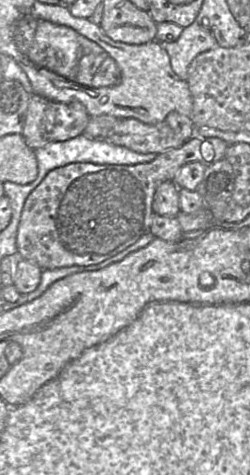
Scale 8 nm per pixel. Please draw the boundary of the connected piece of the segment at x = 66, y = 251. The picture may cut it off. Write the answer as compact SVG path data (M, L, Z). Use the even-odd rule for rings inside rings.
M192 137L187 140L182 146L178 148L169 149L161 154L158 154L157 157L147 163L140 163L136 165L109 165L109 164L94 164L94 163L72 163L63 167L59 167L51 170L43 181L30 193L27 197L23 210L21 213L20 222L17 230L17 257L18 259L25 259L31 261L42 269L58 269L69 266L90 266L99 264L118 253L124 251L129 246L136 243L144 234L150 231L150 227L153 219L153 201L157 188L165 181L173 181L177 172L181 167L190 162L201 162L207 167L213 163L222 160L225 157L226 150L229 144L225 141L216 138L200 138Z

